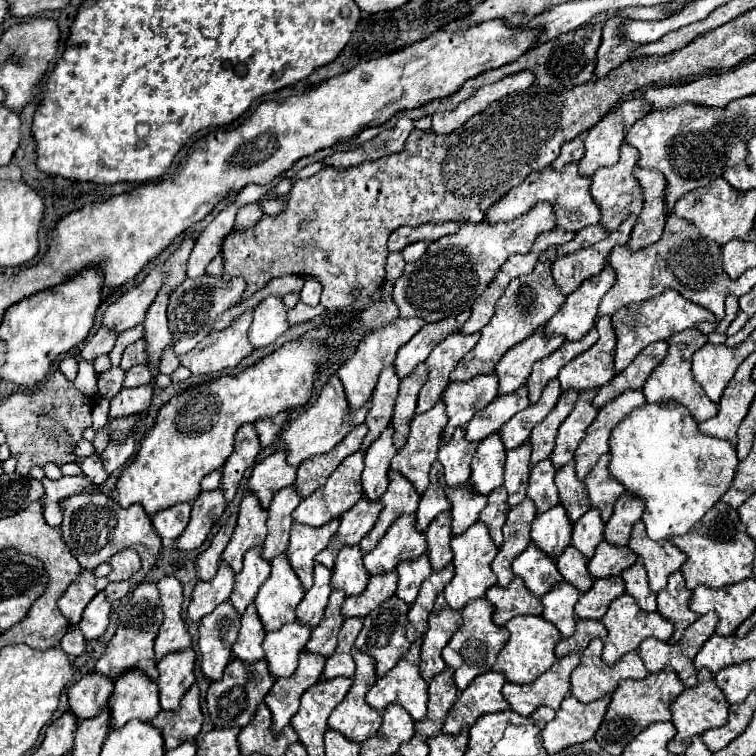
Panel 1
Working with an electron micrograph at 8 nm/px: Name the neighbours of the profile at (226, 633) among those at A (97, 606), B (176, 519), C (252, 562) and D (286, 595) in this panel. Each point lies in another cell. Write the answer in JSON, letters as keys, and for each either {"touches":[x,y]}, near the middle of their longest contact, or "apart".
{"A":"apart","B":"apart","C":{"touches":[234,607]},"D":"apart"}

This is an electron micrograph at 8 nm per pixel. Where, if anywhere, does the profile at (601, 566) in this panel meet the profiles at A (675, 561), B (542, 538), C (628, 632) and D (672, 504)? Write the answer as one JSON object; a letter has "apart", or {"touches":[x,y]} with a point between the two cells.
{"A":{"touches":[632,551]},"B":"apart","C":"apart","D":"apart"}

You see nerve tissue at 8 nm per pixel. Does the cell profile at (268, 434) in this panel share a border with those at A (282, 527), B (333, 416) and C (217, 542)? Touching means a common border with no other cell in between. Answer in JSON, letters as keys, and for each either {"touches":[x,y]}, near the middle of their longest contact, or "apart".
{"A":"apart","B":{"touches":[284,425]},"C":"apart"}

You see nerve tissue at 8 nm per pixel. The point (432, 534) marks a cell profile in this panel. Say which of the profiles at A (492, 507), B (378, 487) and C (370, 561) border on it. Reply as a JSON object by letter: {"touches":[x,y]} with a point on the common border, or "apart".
{"A":"apart","B":"apart","C":{"touches":[425,541]}}

